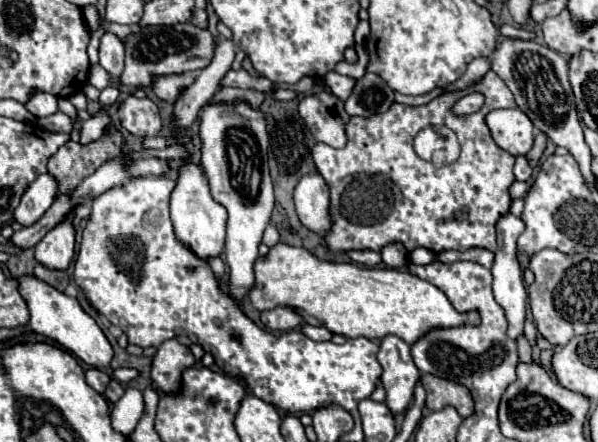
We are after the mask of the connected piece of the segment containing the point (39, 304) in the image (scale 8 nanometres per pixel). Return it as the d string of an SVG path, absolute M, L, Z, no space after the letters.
M21 277L19 283L21 283L21 295L25 297L29 311L31 311L29 327L35 333L41 333L41 335L53 339L57 345L61 345L65 351L73 353L77 359L81 359L89 367L97 367L97 369L109 367L109 363L113 359L113 347L107 341L101 327L95 323L95 319L89 317L81 309L77 299L67 297L65 293L59 293L57 289L49 287L47 283L39 281L37 277Z

